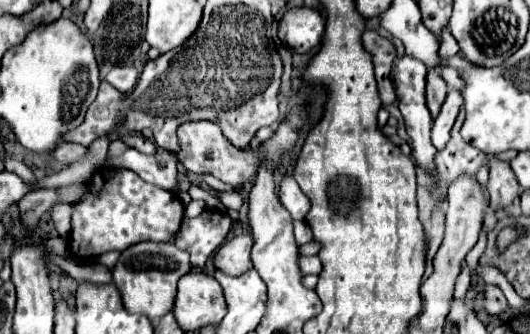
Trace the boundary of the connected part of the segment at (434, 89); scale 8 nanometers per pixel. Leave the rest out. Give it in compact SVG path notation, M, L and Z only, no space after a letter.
M436 68L429 69L426 78L426 101L428 101L428 109L430 109L432 117L436 117L440 113L440 107L442 107L446 95L448 95L448 87L446 87L444 79L440 77Z

